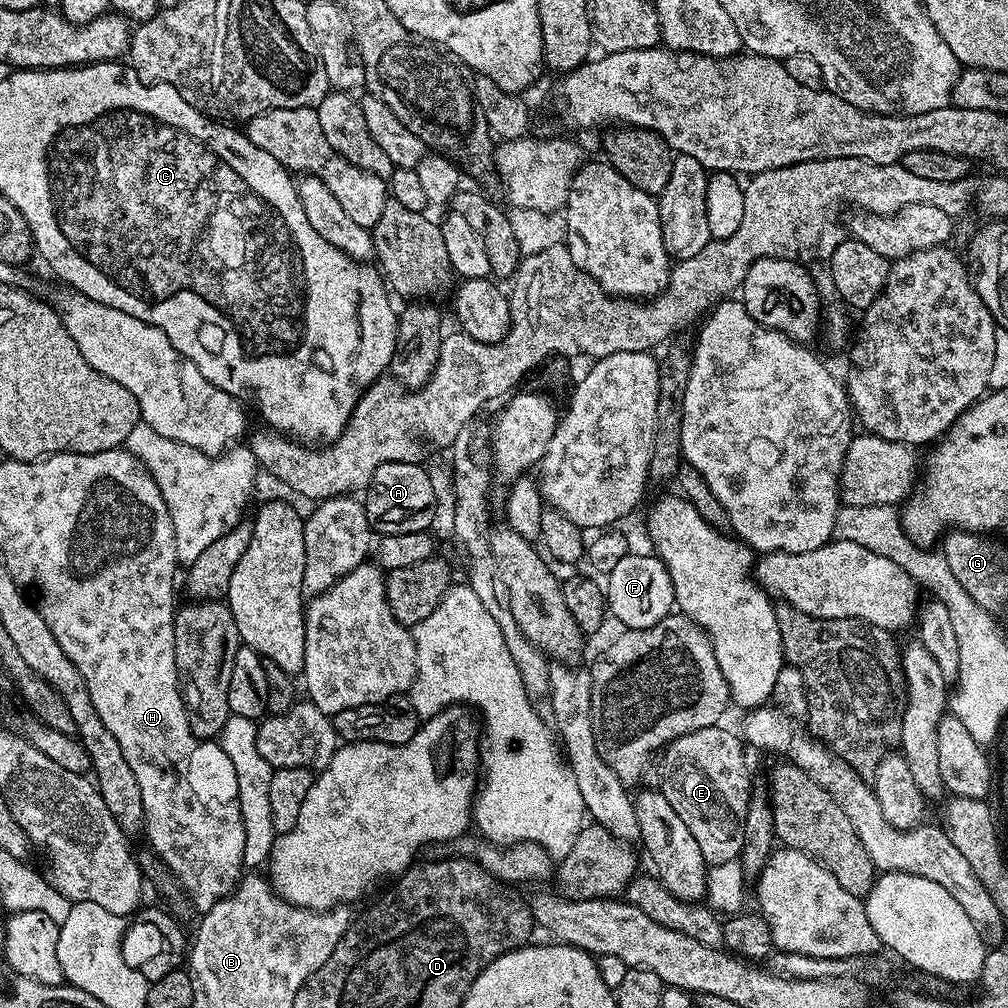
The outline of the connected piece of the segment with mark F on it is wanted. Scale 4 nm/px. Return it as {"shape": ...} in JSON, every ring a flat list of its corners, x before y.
{"shape":[[626,555,612,572,606,576,606,608,609,613,616,615,616,620,625,629,645,628,662,622,673,611,676,595,670,582,668,568,660,561,659,556]]}

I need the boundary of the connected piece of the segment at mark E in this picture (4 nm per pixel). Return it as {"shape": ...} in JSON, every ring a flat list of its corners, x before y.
{"shape":[[724,726,703,728,685,736,677,736,662,752,662,763,668,771,663,789,666,802,670,802,678,818,686,822,690,834,694,834,698,847,702,849,702,858,709,866,736,860,743,850,750,791,748,792,748,764,744,761,745,745,737,733,736,736,727,732]]}

